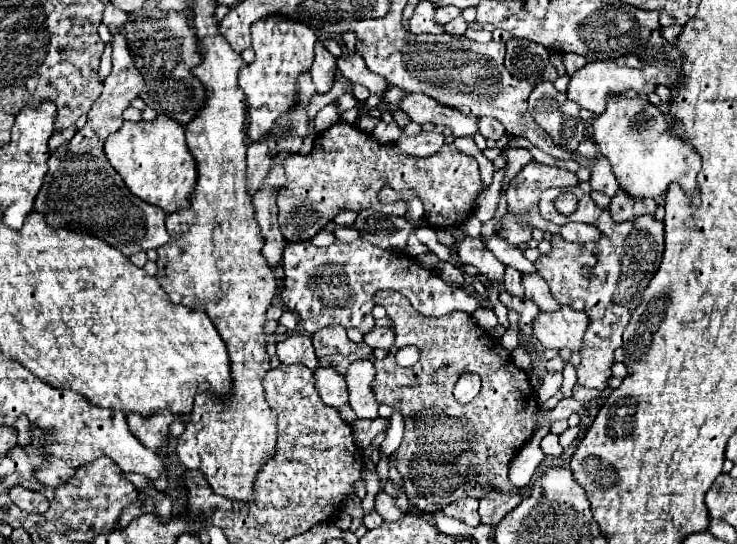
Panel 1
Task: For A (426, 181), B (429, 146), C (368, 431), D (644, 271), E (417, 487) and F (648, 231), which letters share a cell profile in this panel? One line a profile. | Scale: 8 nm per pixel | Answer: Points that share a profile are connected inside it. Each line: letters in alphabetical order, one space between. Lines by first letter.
A
B
C
D F
E

